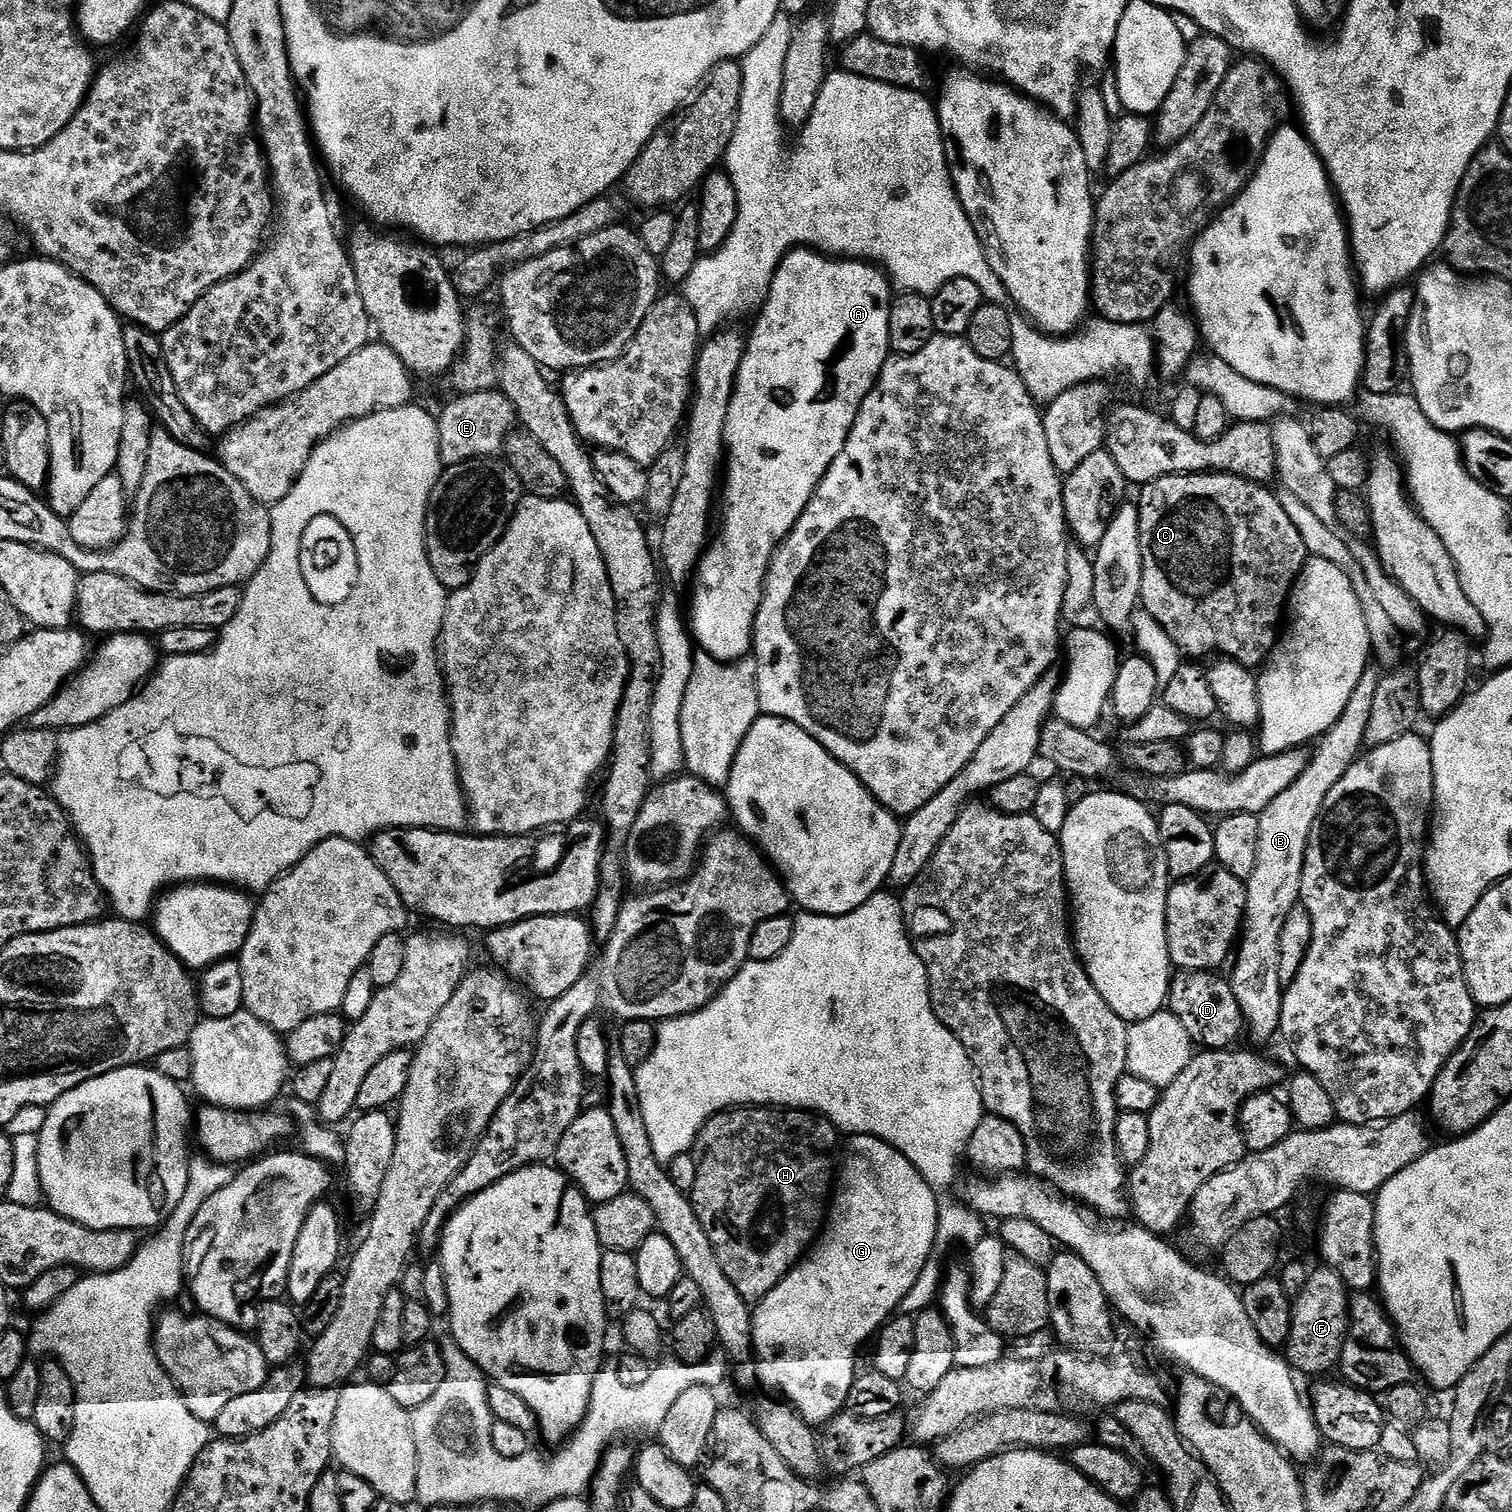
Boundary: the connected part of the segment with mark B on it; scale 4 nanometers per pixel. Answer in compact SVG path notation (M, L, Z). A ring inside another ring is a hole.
M1369 666L1362 674L1358 686L1354 686L1354 694L1350 694L1350 702L1346 702L1346 710L1342 710L1342 718L1334 722L1334 726L1320 737L1314 751L1308 757L1306 770L1302 770L1298 780L1287 787L1284 793L1278 794L1270 806L1259 815L1258 826L1258 862L1254 866L1254 874L1246 882L1248 885L1248 897L1246 898L1246 910L1242 931L1238 937L1238 947L1234 952L1234 963L1231 965L1232 976L1230 983L1234 990L1234 998L1238 998L1238 1006L1244 1015L1247 1035L1252 1035L1256 1044L1264 1044L1273 1035L1280 1031L1280 1015L1282 1014L1282 1002L1284 1001L1285 985L1278 978L1278 938L1282 938L1282 926L1286 923L1286 914L1294 910L1294 906L1300 903L1300 883L1302 882L1302 870L1304 869L1304 855L1310 838L1310 830L1318 818L1318 814L1324 805L1326 794L1334 790L1334 786L1350 770L1355 760L1362 755L1364 735L1366 734L1366 722L1370 722L1370 709L1374 704L1374 694L1378 694L1381 673L1375 672L1375 667Z

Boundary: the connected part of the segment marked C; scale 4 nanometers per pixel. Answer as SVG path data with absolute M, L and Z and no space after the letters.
M1189 472L1158 478L1154 482L1143 485L1139 489L1140 500L1140 545L1142 546L1142 586L1140 587L1140 604L1143 611L1148 612L1170 634L1170 638L1188 658L1208 656L1211 652L1220 652L1221 657L1237 660L1242 666L1253 670L1259 669L1268 659L1268 655L1276 646L1278 629L1286 616L1286 605L1292 594L1292 586L1300 577L1300 571L1309 560L1306 542L1302 542L1302 534L1298 534L1294 522L1282 510L1279 495L1271 492L1263 483L1247 480L1229 472Z

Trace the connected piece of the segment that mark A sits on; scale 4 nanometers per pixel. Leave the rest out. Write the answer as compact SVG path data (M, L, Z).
M807 246L793 248L787 252L784 261L778 266L771 286L768 287L768 296L764 299L758 315L756 325L752 328L752 337L746 340L744 357L740 369L736 374L736 385L726 414L724 430L724 447L726 449L726 463L722 468L722 490L724 486L724 509L720 512L720 533L715 533L714 539L708 544L706 551L694 571L692 588L692 624L690 632L695 643L708 655L720 661L737 661L745 659L753 651L752 631L756 625L756 611L764 597L764 579L768 576L768 568L772 564L772 555L777 547L794 530L798 518L811 502L816 488L828 472L828 467L838 458L838 454L846 446L846 438L858 418L858 410L862 402L870 394L884 369L884 363L890 359L890 310L894 299L894 285L887 275L877 265L863 260L847 258L833 258L817 252Z

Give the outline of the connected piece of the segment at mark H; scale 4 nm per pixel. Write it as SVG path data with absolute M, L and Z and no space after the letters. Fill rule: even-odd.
M741 1106L730 1108L712 1116L700 1127L694 1145L696 1161L696 1177L690 1193L690 1199L698 1218L702 1222L702 1230L710 1237L710 1246L714 1246L714 1254L718 1254L718 1262L722 1266L726 1278L734 1282L734 1290L742 1294L749 1302L759 1302L770 1290L774 1290L788 1277L789 1272L804 1259L806 1253L813 1247L818 1233L827 1217L830 1207L830 1197L834 1191L834 1173L838 1168L838 1130L825 1116L814 1112L805 1112L795 1108L777 1108L775 1106Z

